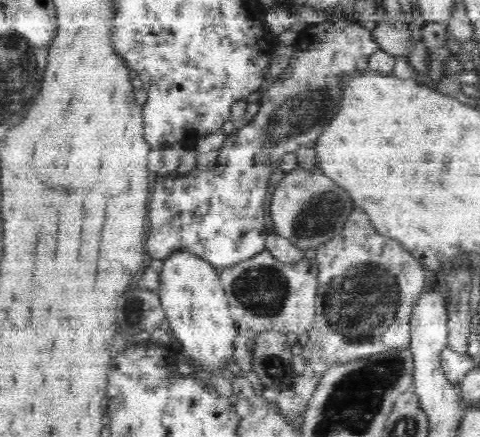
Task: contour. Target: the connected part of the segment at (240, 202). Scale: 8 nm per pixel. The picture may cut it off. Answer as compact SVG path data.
M364 18L326 20L315 25L305 25L298 31L298 41L289 65L262 95L259 110L253 115L253 119L226 135L213 169L201 171L196 166L185 175L179 174L176 179L167 175L156 180L152 197L149 197L149 235L145 239L146 251L155 263L163 260L172 248L179 247L180 244L193 248L218 269L229 267L255 255L257 251L263 251L267 239L263 205L267 201L271 174L275 169L281 169L286 154L296 153L302 147L316 147L326 127L337 118L343 105L346 83L355 75L367 73L370 59L382 51L378 37L365 28Z

